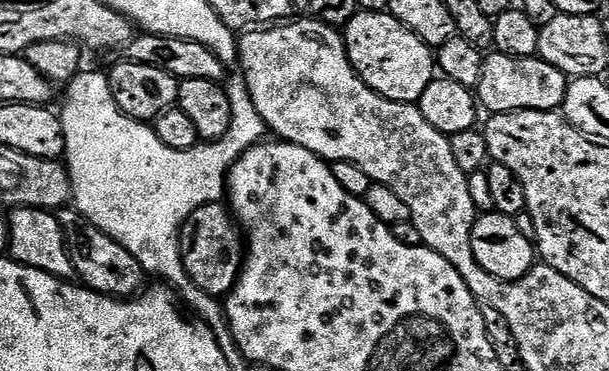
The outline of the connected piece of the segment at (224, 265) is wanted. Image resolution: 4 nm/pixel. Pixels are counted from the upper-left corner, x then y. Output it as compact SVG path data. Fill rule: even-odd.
M222 203L201 206L183 223L179 249L189 278L205 294L216 298L226 297L233 285L239 281L245 252L241 247L236 221Z

